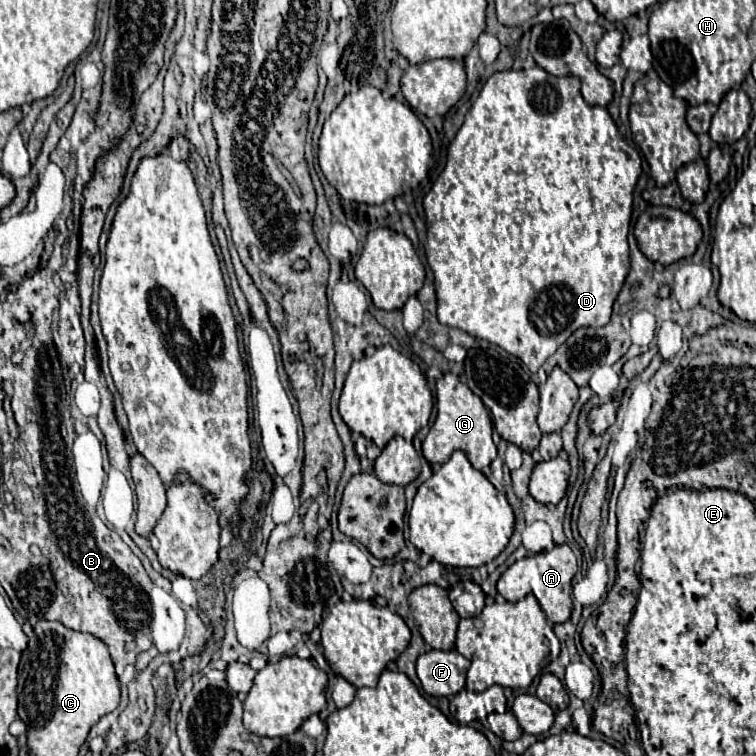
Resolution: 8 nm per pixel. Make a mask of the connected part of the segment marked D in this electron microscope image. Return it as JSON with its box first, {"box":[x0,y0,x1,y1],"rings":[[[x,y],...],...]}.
{"box":[424,67,642,373],"rings":[[[532,67],[532,69],[520,69],[520,71],[498,71],[494,73],[486,85],[482,87],[478,99],[474,101],[474,105],[470,107],[470,111],[466,113],[466,119],[464,119],[464,125],[458,129],[454,141],[450,143],[448,147],[448,159],[446,159],[446,167],[444,171],[440,173],[440,177],[436,179],[436,183],[432,185],[430,193],[424,197],[424,213],[426,213],[426,227],[428,227],[428,241],[426,241],[426,259],[428,259],[428,265],[432,267],[434,277],[434,285],[436,285],[436,301],[438,301],[438,321],[442,325],[450,325],[450,327],[458,327],[478,339],[484,339],[484,341],[490,341],[498,347],[502,347],[504,351],[508,351],[510,355],[518,357],[532,373],[536,373],[544,361],[556,353],[556,349],[580,327],[604,327],[608,321],[610,321],[610,311],[612,311],[612,303],[616,299],[616,295],[620,293],[622,285],[624,285],[624,279],[628,275],[628,269],[630,269],[630,249],[628,249],[628,231],[630,231],[630,213],[632,213],[632,193],[634,193],[634,187],[636,187],[636,181],[640,177],[640,171],[642,171],[642,157],[640,153],[630,147],[622,135],[618,133],[616,129],[616,123],[612,121],[610,113],[604,109],[604,107],[590,107],[582,95],[580,95],[580,79],[578,77],[556,77],[556,75],[550,75],[546,73],[542,67]]]}

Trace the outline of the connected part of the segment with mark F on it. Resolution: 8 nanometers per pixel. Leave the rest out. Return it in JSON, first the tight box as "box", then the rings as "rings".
{"box":[416,649,470,697],"rings":[[[432,649],[418,657],[416,673],[420,677],[422,689],[428,695],[446,697],[464,689],[468,665],[470,661],[456,653],[456,649],[450,651]]]}

